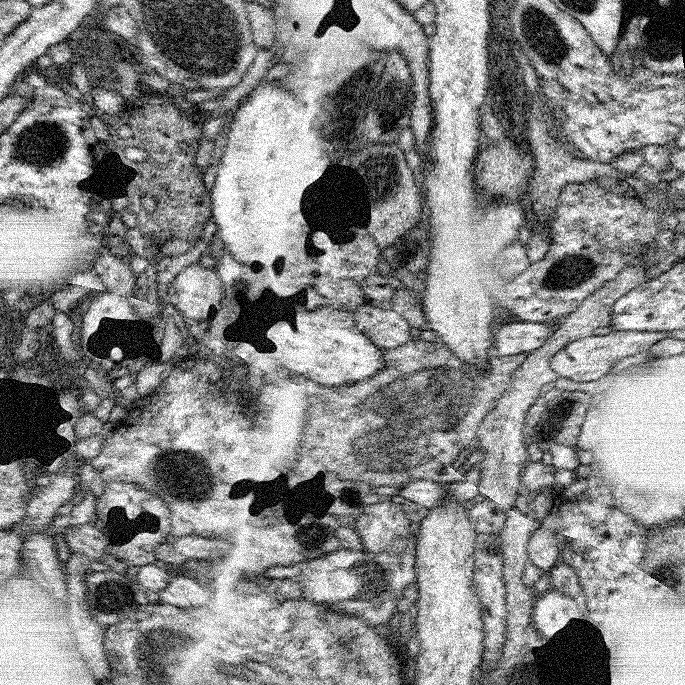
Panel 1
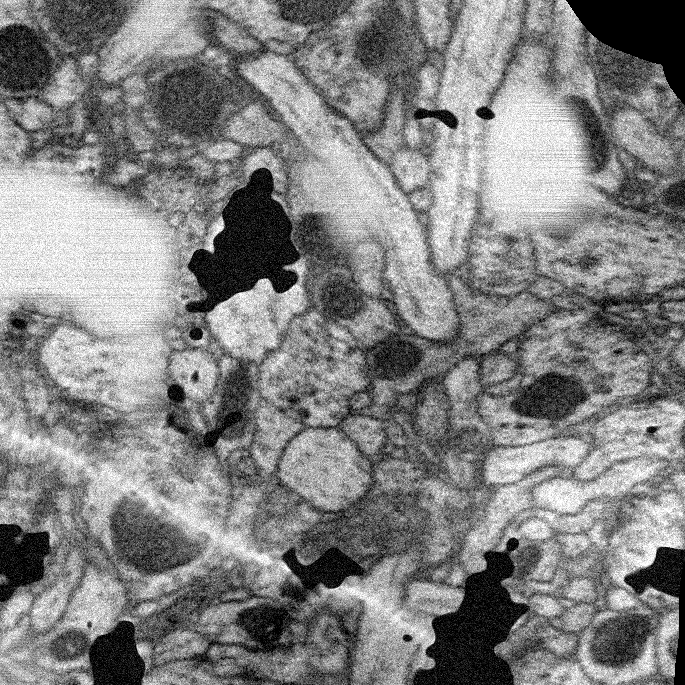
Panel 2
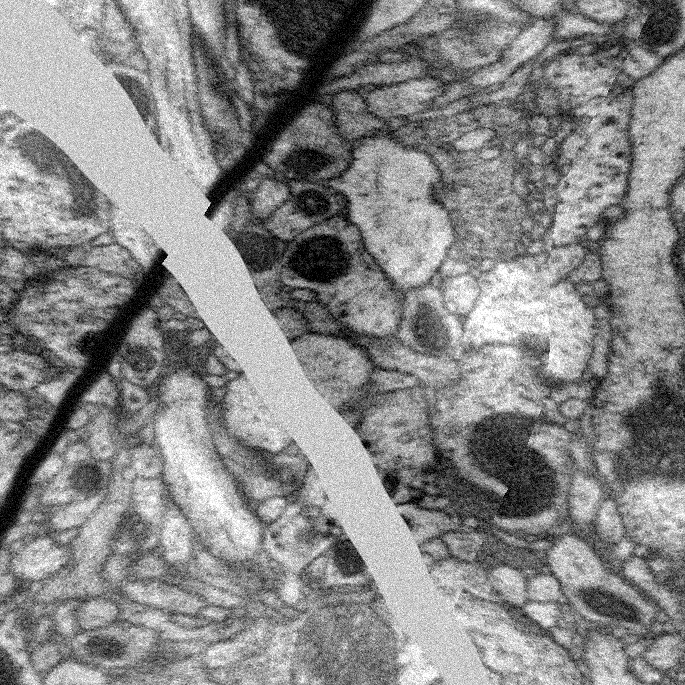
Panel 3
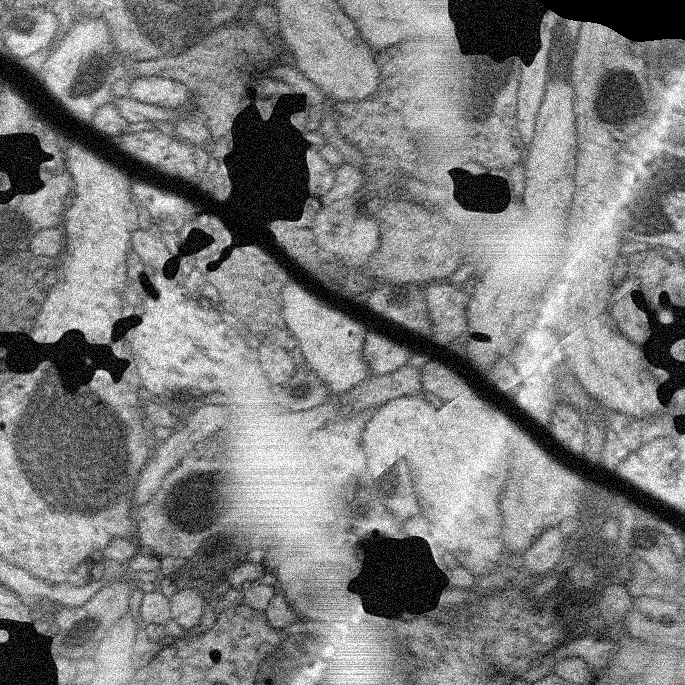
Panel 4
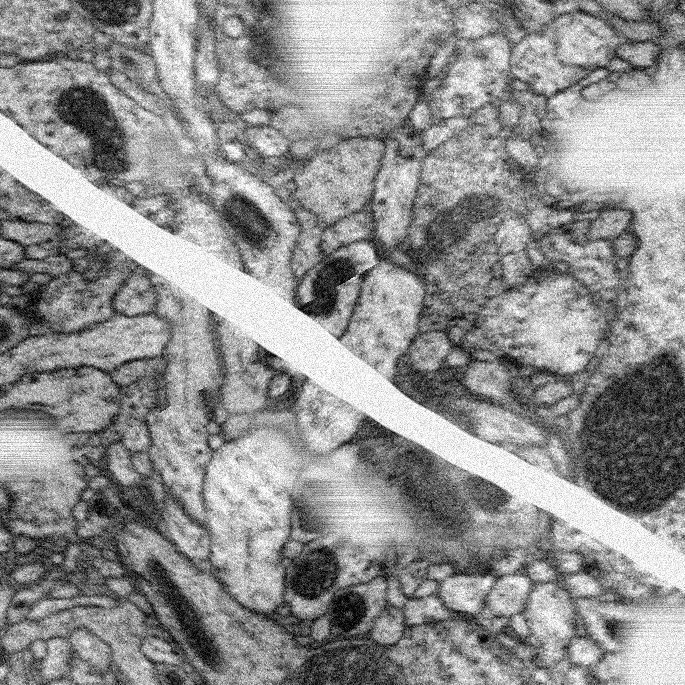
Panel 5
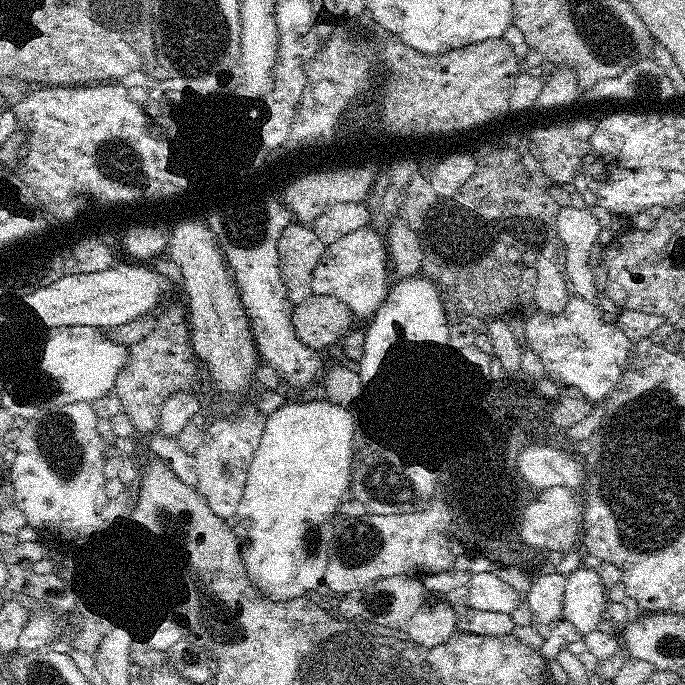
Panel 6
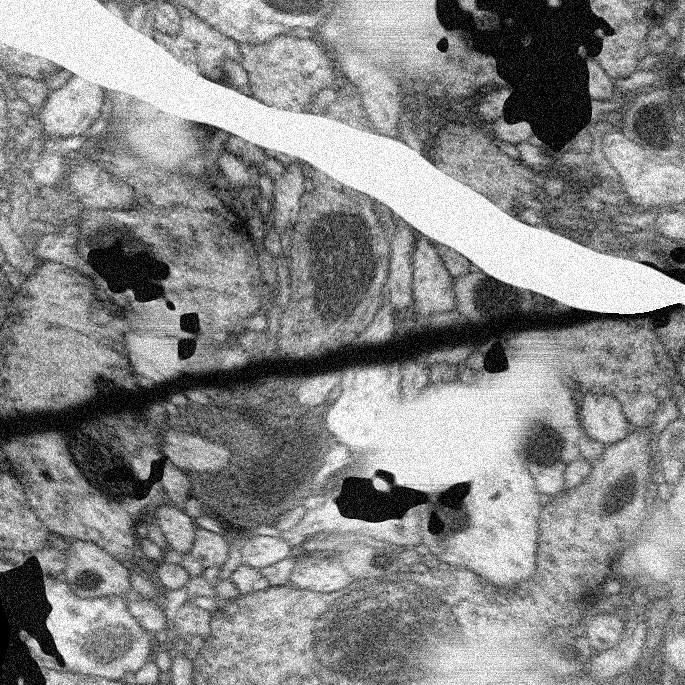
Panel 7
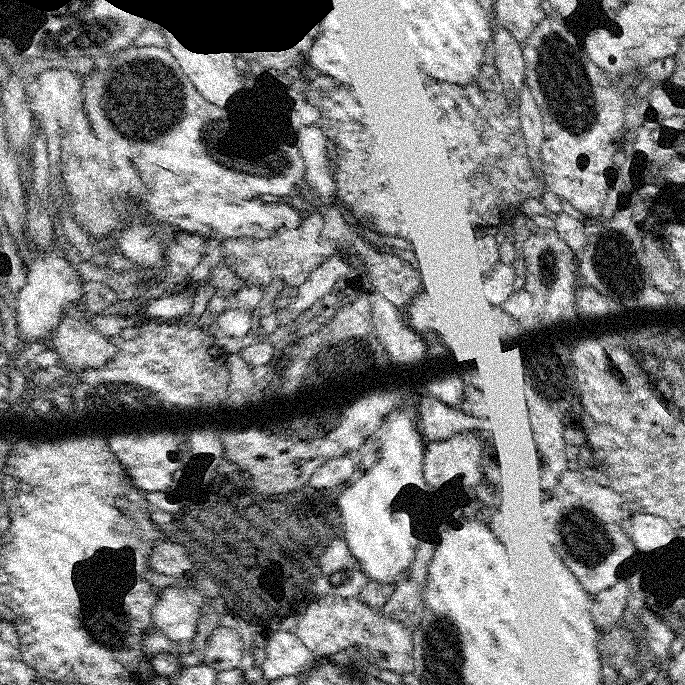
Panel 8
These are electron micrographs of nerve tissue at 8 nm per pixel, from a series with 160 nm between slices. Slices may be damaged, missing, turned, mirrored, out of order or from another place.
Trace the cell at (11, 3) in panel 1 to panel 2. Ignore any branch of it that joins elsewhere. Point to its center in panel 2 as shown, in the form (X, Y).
(31, 113)

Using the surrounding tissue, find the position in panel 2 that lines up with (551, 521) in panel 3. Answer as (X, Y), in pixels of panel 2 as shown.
(107, 573)

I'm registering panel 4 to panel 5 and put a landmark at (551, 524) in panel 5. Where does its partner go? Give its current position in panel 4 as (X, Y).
(134, 528)

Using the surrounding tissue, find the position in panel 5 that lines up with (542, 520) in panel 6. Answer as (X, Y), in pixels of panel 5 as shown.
(497, 516)

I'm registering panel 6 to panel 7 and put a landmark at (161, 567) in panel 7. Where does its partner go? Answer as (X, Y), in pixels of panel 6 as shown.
(603, 625)

